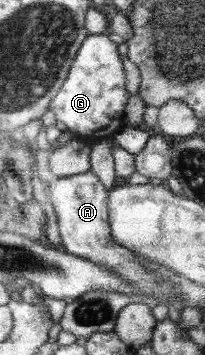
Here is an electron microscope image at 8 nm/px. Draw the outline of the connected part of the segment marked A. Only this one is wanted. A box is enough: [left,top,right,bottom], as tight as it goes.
[49,170,184,308]

